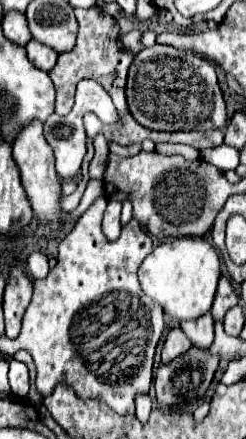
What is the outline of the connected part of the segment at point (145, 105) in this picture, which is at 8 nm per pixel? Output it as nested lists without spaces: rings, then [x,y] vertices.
[[[170,45],[144,47],[134,55],[128,71],[126,99],[132,117],[156,131],[208,131],[222,129],[228,121],[214,65],[192,51]]]

